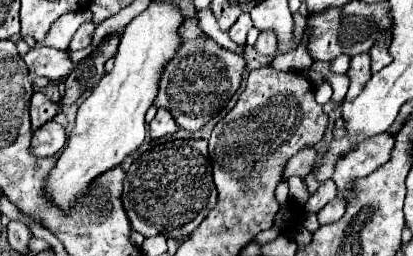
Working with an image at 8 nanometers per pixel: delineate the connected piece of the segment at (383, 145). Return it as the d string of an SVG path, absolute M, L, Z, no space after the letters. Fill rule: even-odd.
M387 132L373 138L361 138L361 142L357 142L357 150L349 150L349 154L345 154L345 158L341 158L335 166L333 180L339 196L349 198L349 188L355 178L363 178L385 164L391 156L393 144L395 138Z

